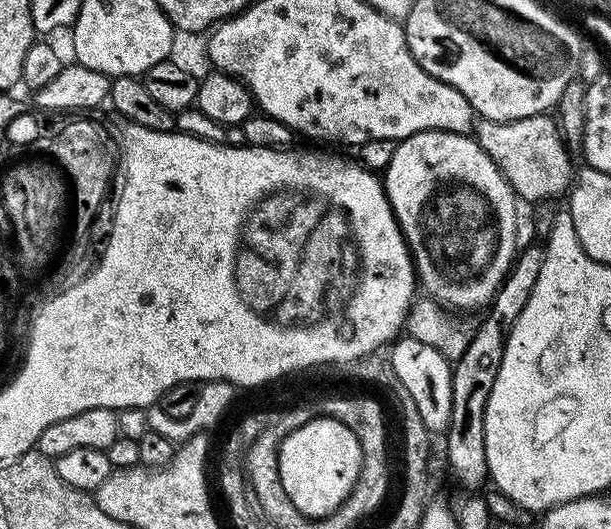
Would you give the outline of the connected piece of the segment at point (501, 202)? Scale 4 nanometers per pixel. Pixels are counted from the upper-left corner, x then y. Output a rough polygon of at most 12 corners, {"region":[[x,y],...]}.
{"region":[[420,131],[383,172],[420,290],[488,308],[519,200],[476,138]]}

